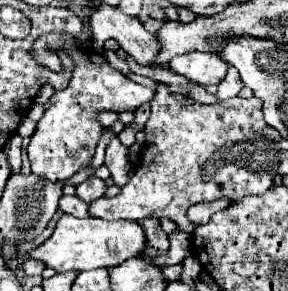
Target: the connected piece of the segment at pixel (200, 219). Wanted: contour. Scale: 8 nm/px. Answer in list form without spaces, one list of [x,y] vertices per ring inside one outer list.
[[[221,197],[219,201],[211,201],[211,203],[199,203],[199,205],[193,205],[187,215],[189,219],[195,223],[195,225],[205,225],[213,213],[225,209],[227,205],[231,205],[231,201],[227,201],[227,197]]]

